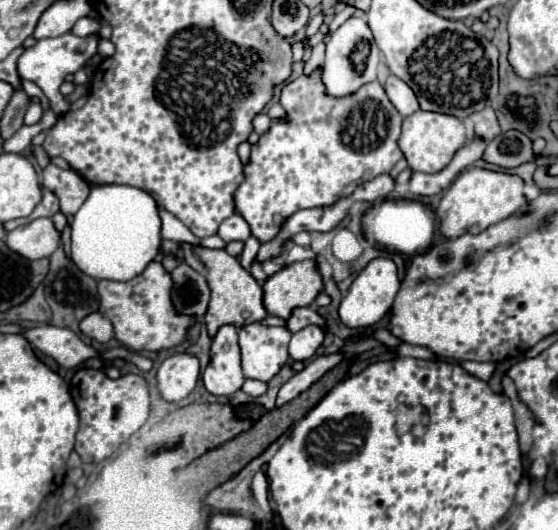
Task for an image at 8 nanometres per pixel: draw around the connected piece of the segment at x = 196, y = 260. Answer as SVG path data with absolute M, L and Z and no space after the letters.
M185 243L181 245L181 251L185 261L195 271L203 273L211 287L211 303L209 303L209 311L205 313L205 323L211 339L217 335L221 325L243 327L249 323L257 323L269 315L263 305L263 289L259 287L259 283L225 249L203 249L203 247L193 247Z

